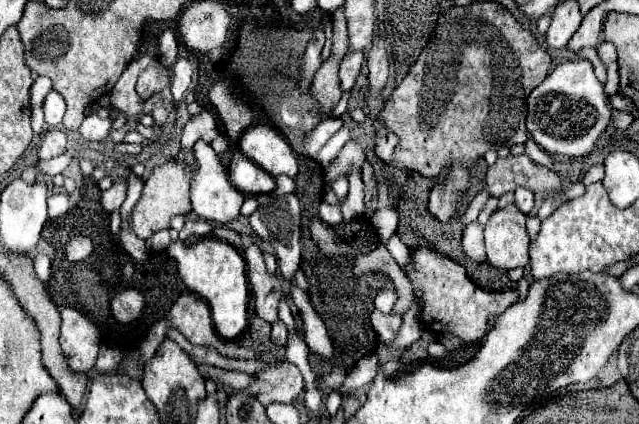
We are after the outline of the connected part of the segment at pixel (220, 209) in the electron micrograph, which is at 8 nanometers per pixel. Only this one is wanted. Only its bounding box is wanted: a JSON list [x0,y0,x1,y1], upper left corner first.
[190,140,244,224]

